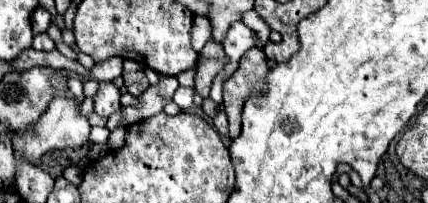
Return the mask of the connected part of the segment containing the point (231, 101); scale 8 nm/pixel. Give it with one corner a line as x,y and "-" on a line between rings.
252,49
240,59
238,71
226,79
224,83
224,111
230,123
230,137
238,137
240,133
240,113
244,101
250,95
260,95
266,91
266,75
268,75
268,59
264,51

